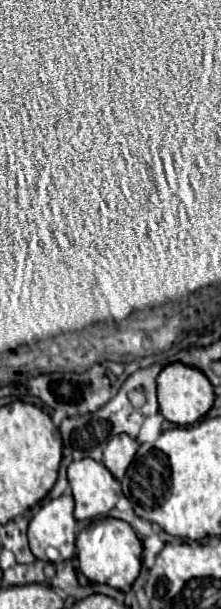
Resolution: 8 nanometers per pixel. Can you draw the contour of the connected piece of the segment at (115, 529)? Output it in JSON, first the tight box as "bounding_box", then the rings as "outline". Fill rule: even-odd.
{"bounding_box":[77,517,141,593],"outline":[[[103,517],[93,521],[77,535],[77,559],[81,573],[93,583],[105,583],[127,593],[141,569],[141,539],[135,535],[133,527],[121,519]]]}

